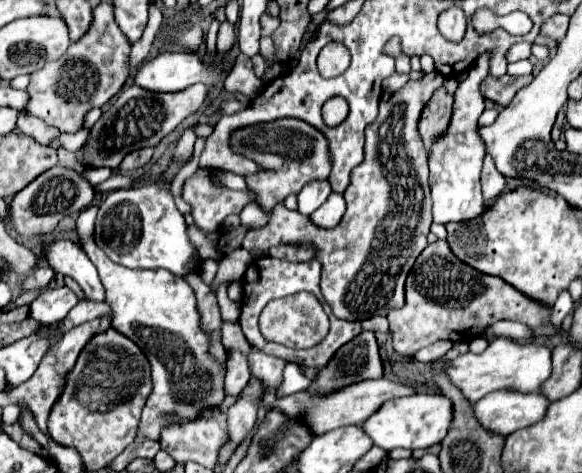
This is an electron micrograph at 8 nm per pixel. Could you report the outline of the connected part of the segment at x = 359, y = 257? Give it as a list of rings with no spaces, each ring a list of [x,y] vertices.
[[[428,72],[420,80],[408,80],[398,92],[390,96],[388,102],[380,102],[380,114],[374,124],[366,128],[366,160],[362,166],[354,168],[350,186],[346,188],[346,204],[348,210],[342,222],[332,230],[320,230],[310,222],[310,218],[300,212],[292,212],[278,203],[274,208],[272,220],[262,228],[248,232],[242,240],[242,248],[246,248],[254,258],[262,258],[268,254],[268,248],[278,244],[316,244],[316,260],[322,262],[322,294],[328,300],[332,314],[340,320],[356,322],[366,320],[370,316],[386,316],[394,308],[402,308],[404,304],[404,280],[412,270],[418,254],[426,248],[426,236],[432,224],[432,200],[428,186],[428,162],[426,148],[418,134],[420,114],[434,94],[440,88],[444,76],[440,72]]]

